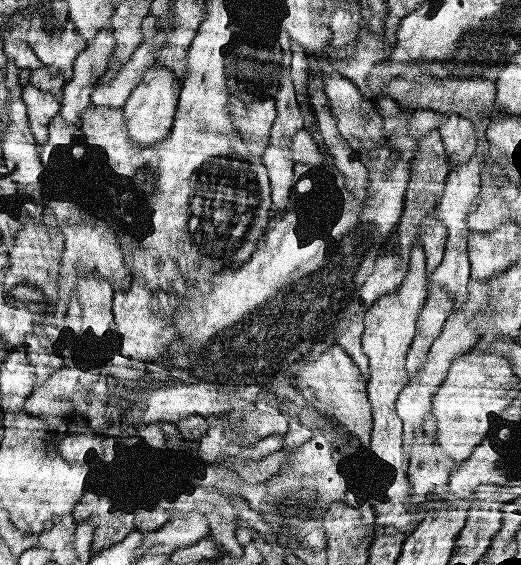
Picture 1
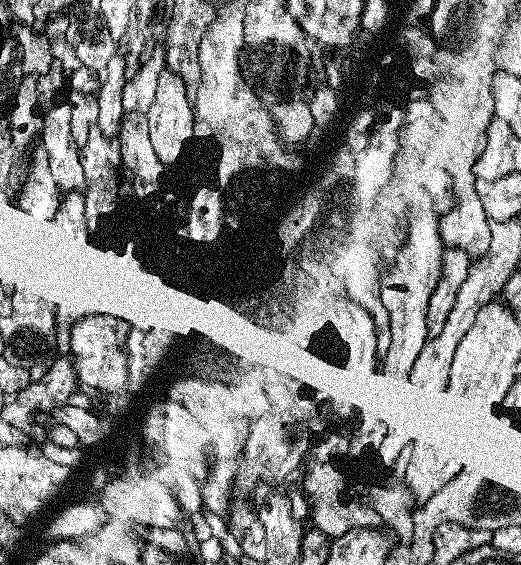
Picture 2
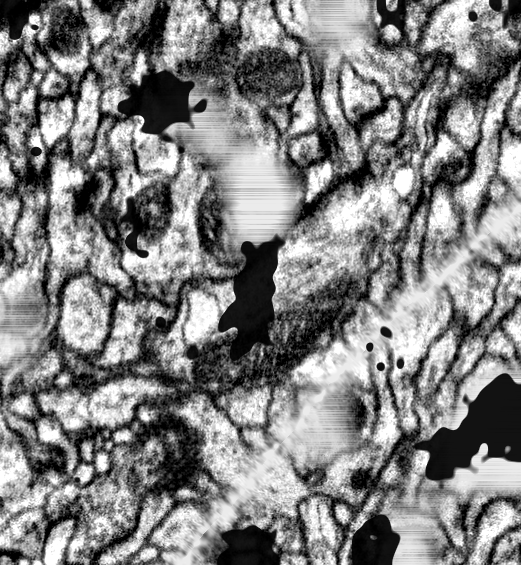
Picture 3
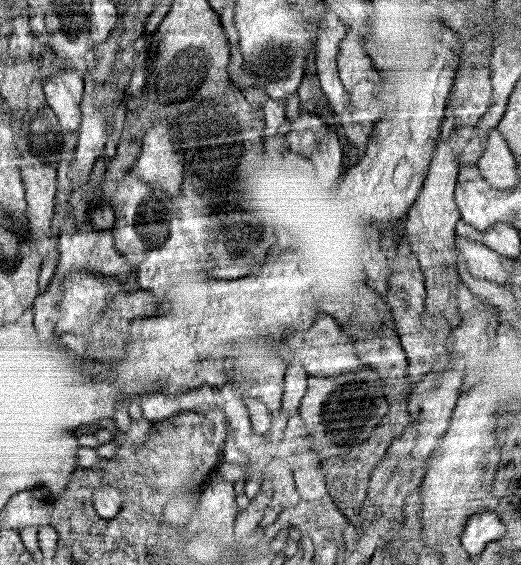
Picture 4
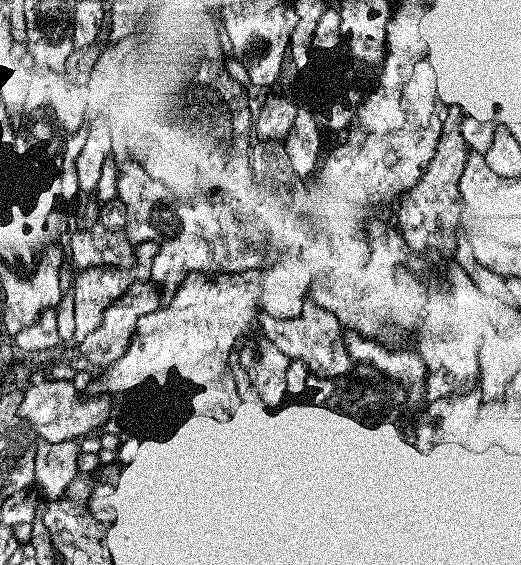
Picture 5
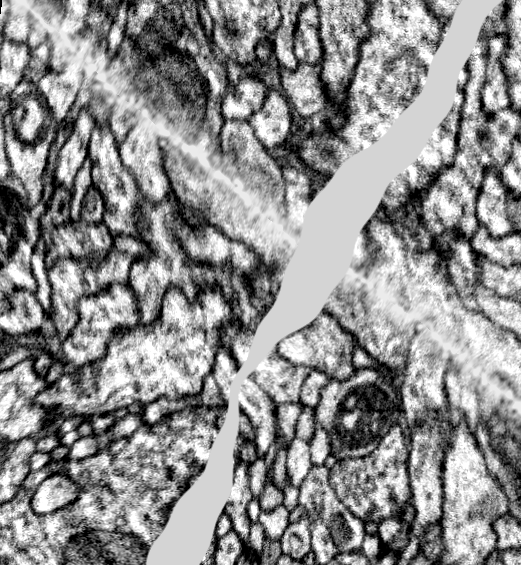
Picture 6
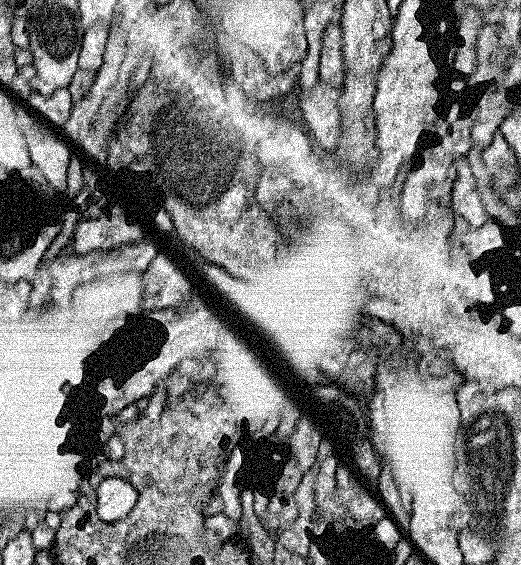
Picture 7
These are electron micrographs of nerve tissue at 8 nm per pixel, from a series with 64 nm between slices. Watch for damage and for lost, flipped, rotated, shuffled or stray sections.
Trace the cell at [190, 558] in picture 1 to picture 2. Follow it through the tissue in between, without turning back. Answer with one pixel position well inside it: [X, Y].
[174, 544]

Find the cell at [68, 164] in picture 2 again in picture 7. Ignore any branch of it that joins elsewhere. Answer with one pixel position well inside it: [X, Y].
[0, 70]

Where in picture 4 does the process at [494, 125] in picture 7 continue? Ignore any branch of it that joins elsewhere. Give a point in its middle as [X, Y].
[468, 141]

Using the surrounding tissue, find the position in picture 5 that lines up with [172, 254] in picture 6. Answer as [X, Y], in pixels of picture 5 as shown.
[194, 250]

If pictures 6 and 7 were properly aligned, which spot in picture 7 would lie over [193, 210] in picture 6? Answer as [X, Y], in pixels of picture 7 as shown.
[196, 246]

